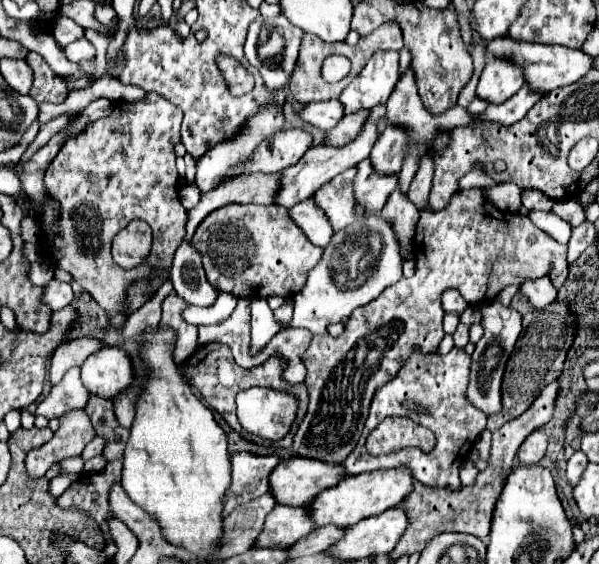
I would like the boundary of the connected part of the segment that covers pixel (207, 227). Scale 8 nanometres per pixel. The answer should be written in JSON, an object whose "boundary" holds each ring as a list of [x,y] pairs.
{"boundary":[[[226,204],[208,214],[192,238],[198,246],[208,282],[236,298],[292,298],[306,286],[308,272],[320,262],[322,248],[316,248],[288,216],[288,208]]]}

